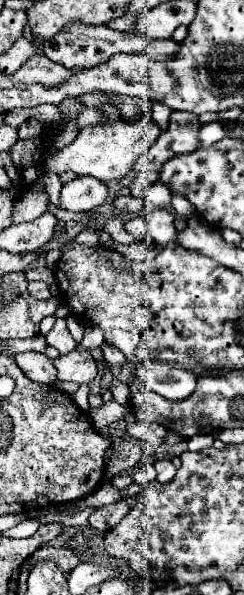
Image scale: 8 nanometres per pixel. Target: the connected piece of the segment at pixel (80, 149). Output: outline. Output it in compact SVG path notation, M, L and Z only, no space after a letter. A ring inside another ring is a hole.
M141 117L137 121L115 121L113 125L87 125L79 131L77 139L57 153L43 159L41 169L51 173L73 171L75 175L89 175L99 181L121 181L133 171L133 163L147 155L151 145L155 145L161 129L151 117Z

